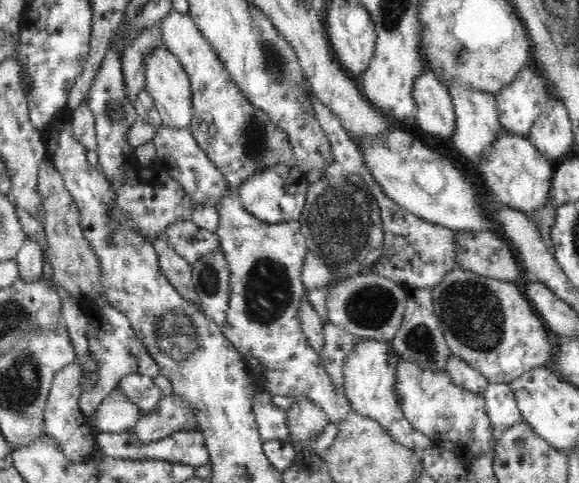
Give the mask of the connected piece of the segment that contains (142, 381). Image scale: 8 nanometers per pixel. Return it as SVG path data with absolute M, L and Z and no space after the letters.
M128 374L121 378L116 386L131 403L139 407L142 415L153 413L162 398L160 388L152 377L140 374Z

